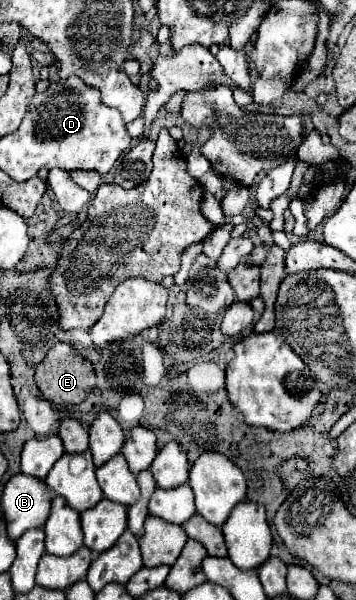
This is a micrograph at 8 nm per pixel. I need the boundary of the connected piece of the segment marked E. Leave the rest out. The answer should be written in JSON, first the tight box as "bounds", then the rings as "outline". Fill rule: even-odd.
{"bounds":[34,343,94,405],"outline":[[[56,343],[42,359],[42,363],[36,367],[34,379],[48,401],[56,405],[78,405],[94,387],[94,367],[70,343]]]}

